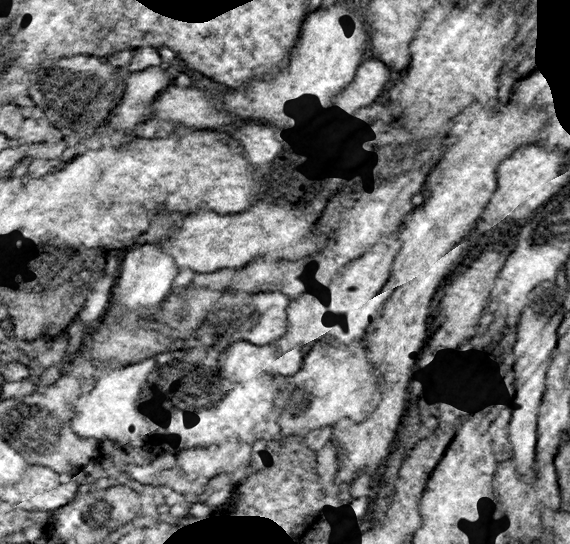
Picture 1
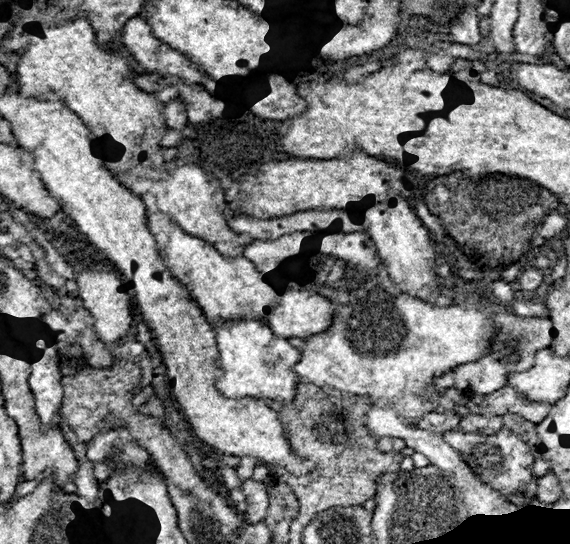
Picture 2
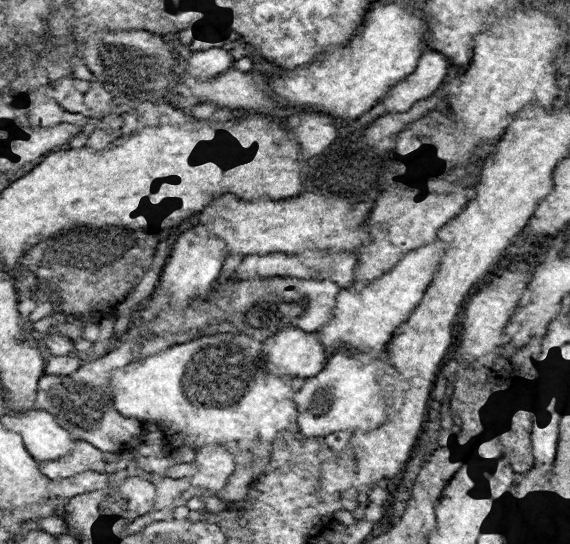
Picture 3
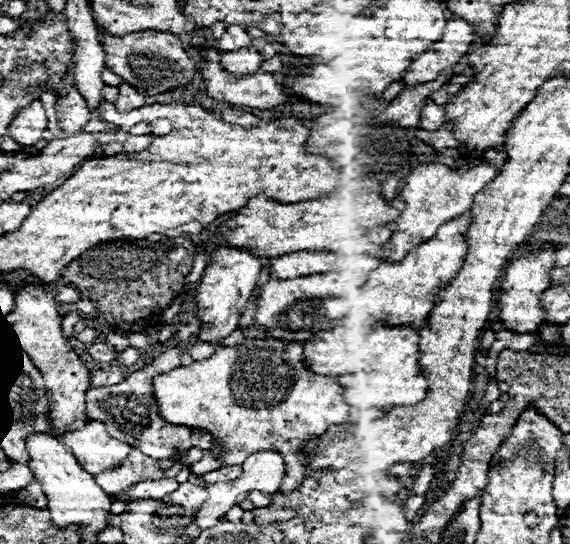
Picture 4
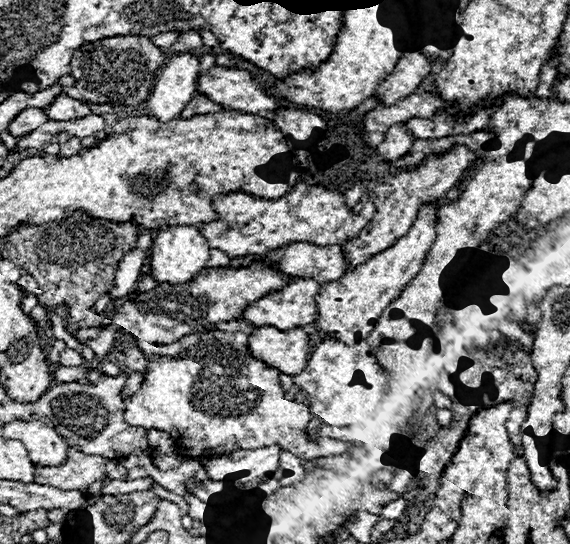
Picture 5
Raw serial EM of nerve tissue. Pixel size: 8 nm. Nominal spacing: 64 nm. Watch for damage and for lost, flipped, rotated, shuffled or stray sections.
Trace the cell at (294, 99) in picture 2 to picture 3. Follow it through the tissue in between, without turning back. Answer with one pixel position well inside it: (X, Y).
(315, 133)

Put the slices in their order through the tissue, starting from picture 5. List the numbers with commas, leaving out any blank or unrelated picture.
5, 1, 3, 4, 2

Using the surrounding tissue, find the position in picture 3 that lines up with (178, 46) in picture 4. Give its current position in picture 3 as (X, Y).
(151, 41)

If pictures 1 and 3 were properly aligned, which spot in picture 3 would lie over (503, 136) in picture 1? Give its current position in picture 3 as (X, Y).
(561, 134)

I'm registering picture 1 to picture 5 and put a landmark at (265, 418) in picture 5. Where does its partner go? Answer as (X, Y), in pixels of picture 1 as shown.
(238, 408)

